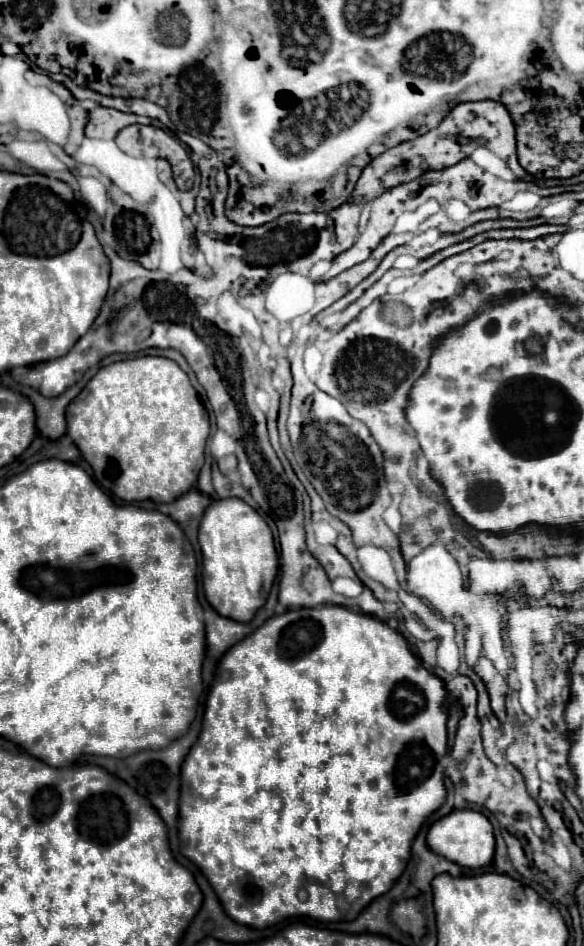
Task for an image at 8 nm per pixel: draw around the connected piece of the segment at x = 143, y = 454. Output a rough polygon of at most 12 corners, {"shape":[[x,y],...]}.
{"shape":[[165,357],[101,367],[67,435],[105,491],[195,487],[209,415]]}

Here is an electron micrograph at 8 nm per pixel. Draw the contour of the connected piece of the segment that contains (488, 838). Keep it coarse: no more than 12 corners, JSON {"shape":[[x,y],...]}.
{"shape":[[471,809],[433,823],[427,845],[469,869],[493,861],[493,825]]}

